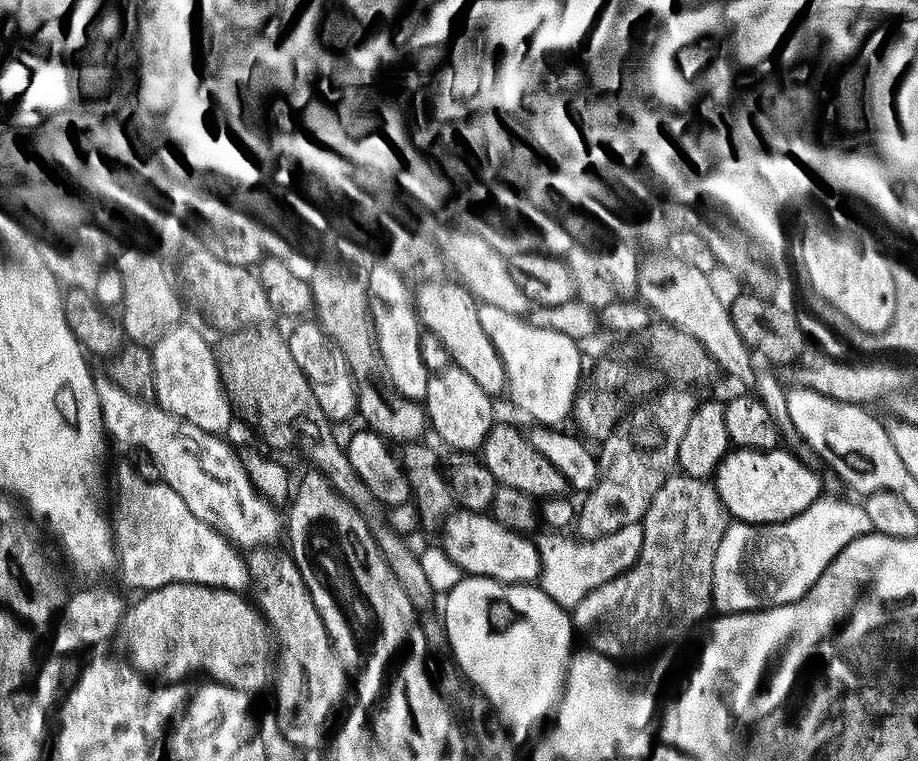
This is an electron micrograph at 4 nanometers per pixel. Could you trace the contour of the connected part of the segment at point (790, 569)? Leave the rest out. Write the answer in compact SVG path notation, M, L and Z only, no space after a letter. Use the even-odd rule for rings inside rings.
M809 506L788 524L757 528L721 527L709 553L707 607L718 612L750 612L754 608L768 608L772 604L787 604L789 600L799 600L857 539L855 526L844 520L844 516L843 511L830 507Z

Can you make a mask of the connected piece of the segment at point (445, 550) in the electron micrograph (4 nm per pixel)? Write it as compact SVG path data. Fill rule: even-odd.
M451 500L431 530L431 543L461 574L487 574L499 579L535 580L536 556L532 540L520 532L504 530L473 505Z

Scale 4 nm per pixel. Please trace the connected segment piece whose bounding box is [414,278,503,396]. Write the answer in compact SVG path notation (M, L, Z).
M444 279L421 281L414 290L414 305L421 325L442 339L446 350L450 351L452 363L462 369L487 394L498 396L503 384L503 369L495 357L493 343L482 330L478 321L479 307L475 297L463 285Z

